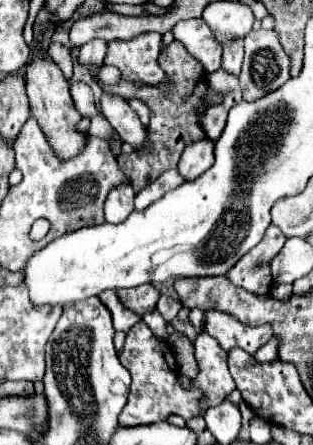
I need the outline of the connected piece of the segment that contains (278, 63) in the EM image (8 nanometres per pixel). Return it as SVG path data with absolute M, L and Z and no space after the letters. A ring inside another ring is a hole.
M257 30L245 38L245 60L239 74L243 100L259 100L289 80L289 56L283 52L275 30Z

